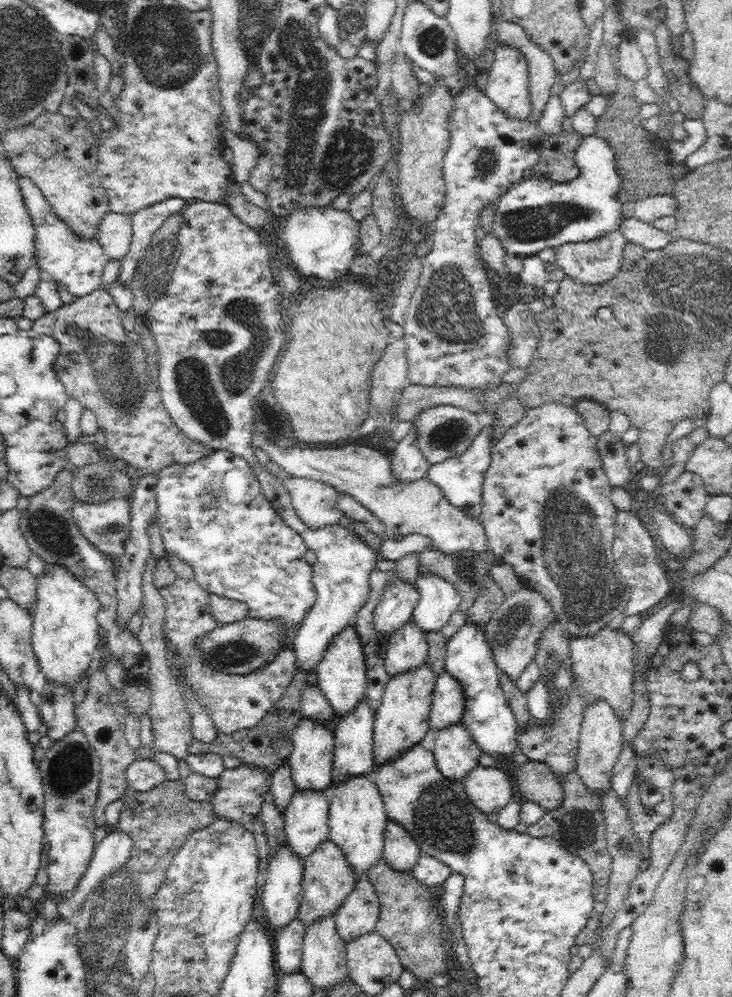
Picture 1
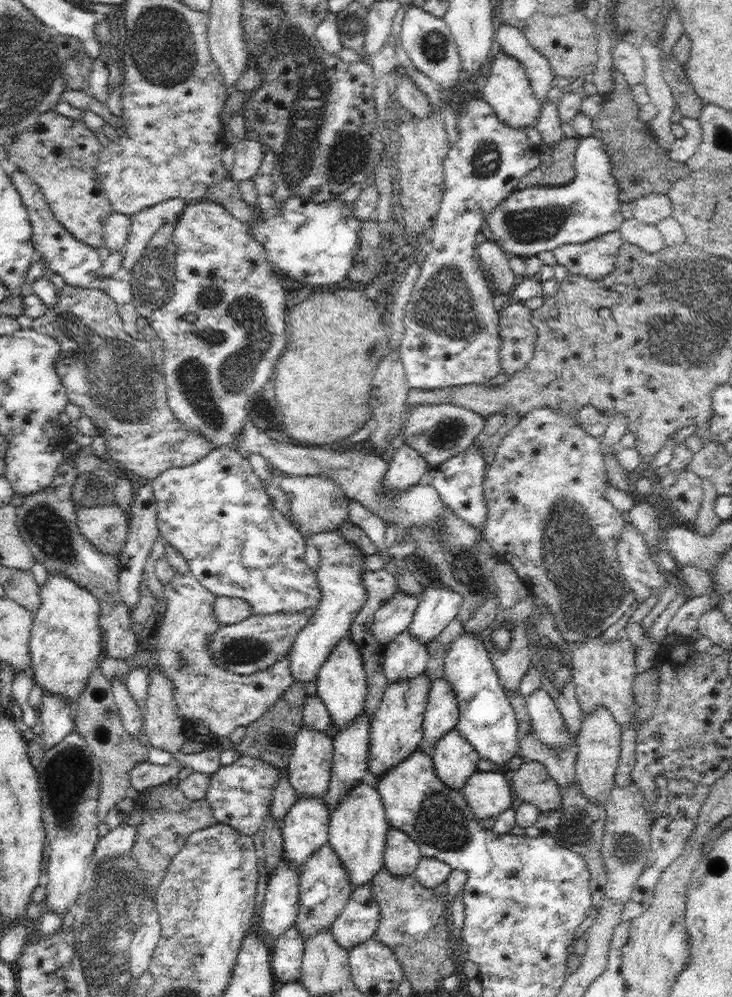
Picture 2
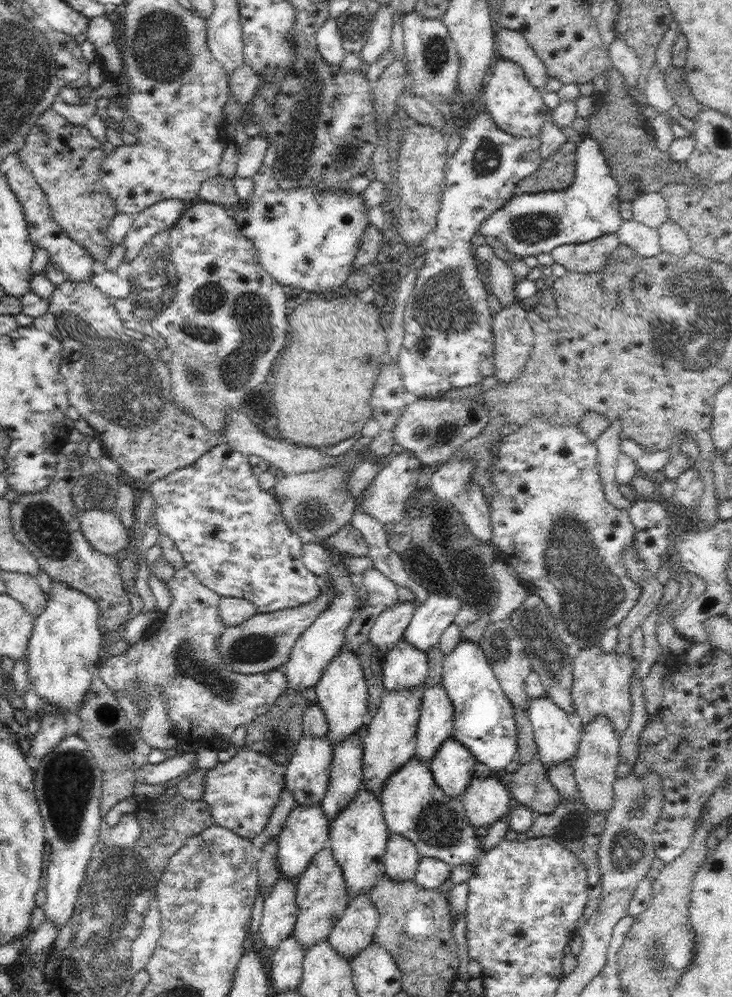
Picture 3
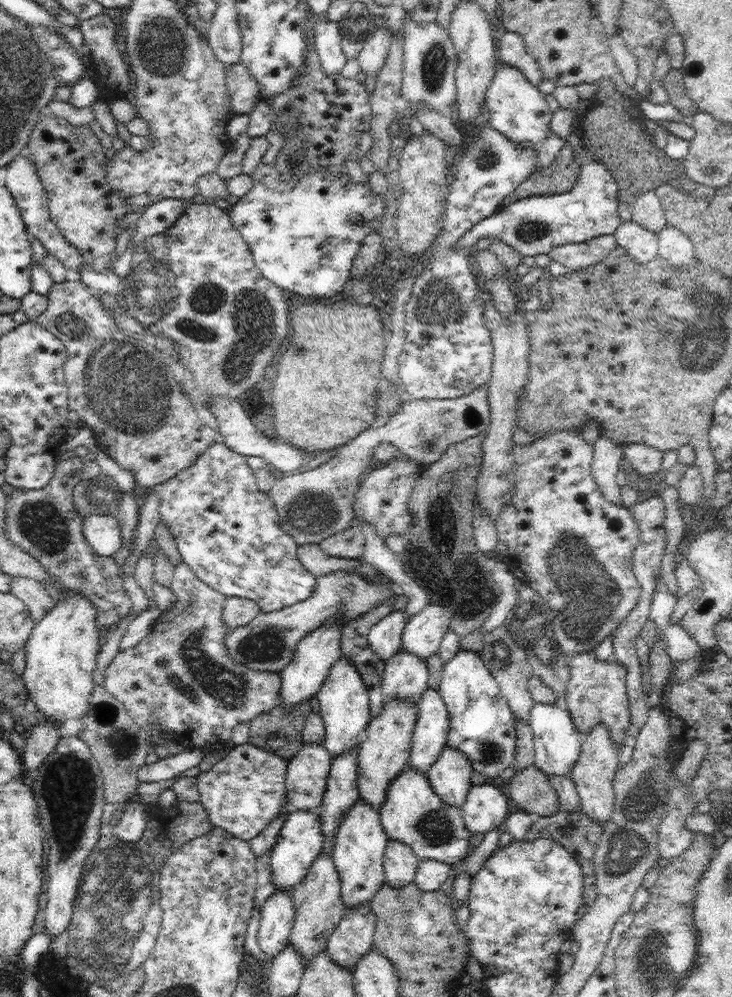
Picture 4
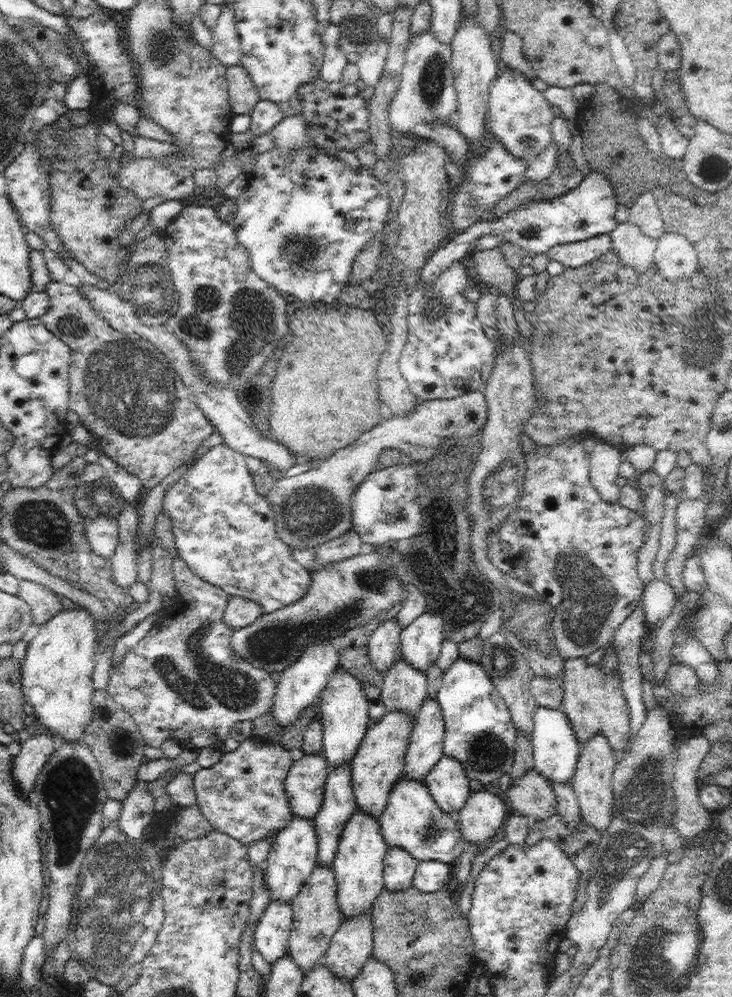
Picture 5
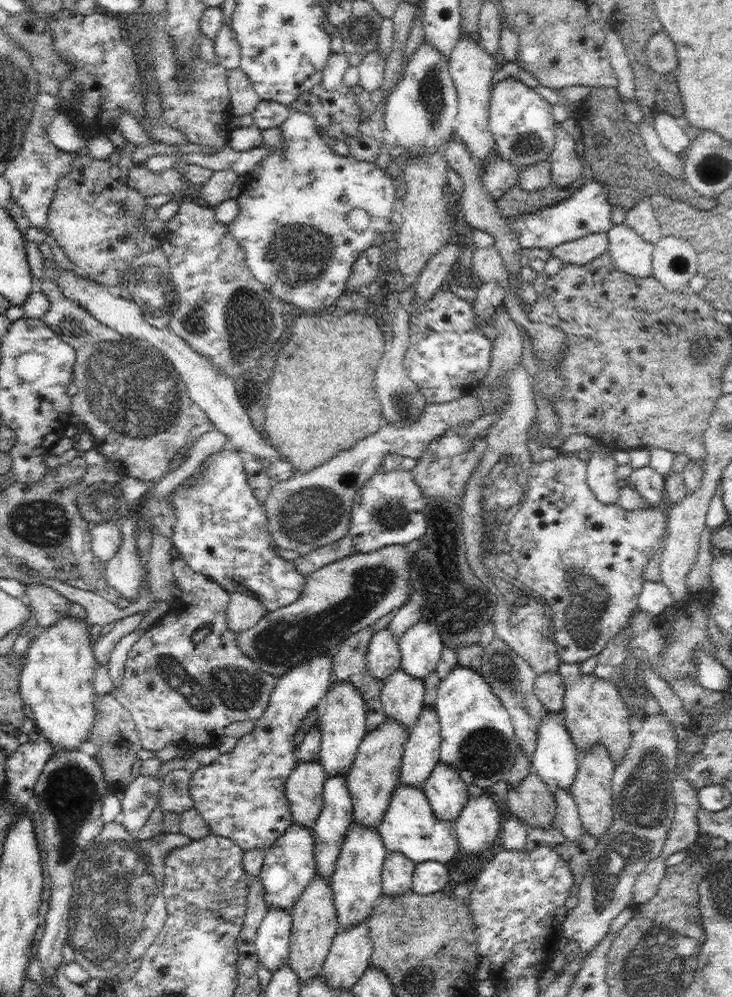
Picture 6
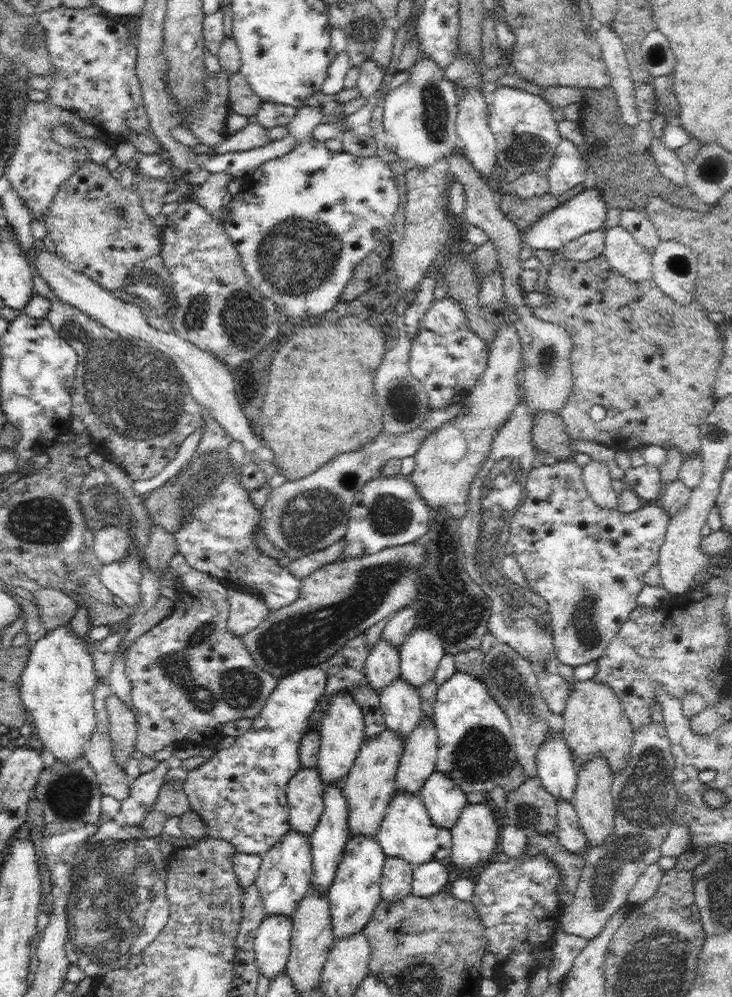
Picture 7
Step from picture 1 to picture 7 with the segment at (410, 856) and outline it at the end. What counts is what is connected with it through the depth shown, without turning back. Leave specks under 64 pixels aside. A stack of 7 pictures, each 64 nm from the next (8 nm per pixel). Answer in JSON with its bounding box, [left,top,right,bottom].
[381,857,413,903]

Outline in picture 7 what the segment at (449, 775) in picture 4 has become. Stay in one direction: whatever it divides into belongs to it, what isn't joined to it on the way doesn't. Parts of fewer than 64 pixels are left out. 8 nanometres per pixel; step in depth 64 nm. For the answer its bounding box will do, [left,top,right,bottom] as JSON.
[420,770,468,829]

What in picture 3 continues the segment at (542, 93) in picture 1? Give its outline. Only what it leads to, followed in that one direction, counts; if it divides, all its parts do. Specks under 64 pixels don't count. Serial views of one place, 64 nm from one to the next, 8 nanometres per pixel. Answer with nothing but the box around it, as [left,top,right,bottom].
[495,27,550,93]

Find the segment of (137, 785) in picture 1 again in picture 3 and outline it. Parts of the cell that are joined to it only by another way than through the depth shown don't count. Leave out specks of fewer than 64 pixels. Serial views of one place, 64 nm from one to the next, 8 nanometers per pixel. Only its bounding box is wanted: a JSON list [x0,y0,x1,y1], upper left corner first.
[136,751,196,784]

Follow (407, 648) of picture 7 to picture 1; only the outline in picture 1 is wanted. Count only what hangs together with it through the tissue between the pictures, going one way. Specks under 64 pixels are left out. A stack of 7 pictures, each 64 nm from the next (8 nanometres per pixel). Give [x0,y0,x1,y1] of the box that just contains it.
[413,572,461,632]

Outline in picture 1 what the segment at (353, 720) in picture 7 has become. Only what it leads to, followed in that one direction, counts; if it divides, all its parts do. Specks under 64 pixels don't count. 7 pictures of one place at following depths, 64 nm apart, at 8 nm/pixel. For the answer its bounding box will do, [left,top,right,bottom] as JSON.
[315,622,367,715]

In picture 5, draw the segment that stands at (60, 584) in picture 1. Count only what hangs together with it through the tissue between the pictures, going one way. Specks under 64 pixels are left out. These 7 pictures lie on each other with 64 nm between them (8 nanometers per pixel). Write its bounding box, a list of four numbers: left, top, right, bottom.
[21,608,101,742]

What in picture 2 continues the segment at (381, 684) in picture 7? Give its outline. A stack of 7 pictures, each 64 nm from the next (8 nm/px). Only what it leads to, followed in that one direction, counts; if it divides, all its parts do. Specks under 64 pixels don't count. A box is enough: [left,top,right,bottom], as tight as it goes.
[372,590,419,646]

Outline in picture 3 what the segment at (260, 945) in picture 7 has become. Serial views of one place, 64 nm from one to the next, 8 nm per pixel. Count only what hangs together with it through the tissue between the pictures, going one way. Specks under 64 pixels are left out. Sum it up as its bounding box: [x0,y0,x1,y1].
[259,877,298,950]

